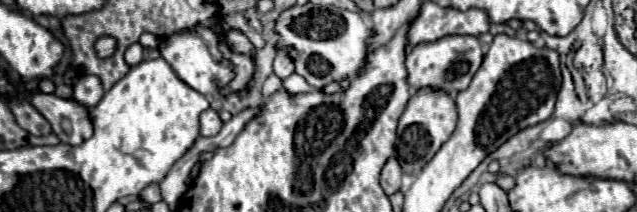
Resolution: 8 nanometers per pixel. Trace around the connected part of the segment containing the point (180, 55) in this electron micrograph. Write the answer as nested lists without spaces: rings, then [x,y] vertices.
[[[221,20],[221,26],[217,26],[217,30],[193,30],[189,34],[175,34],[173,38],[161,40],[159,52],[185,84],[189,84],[199,94],[213,96],[217,94],[217,86],[221,86],[221,82],[229,82],[229,78],[233,78],[229,62],[221,62],[221,52],[217,50],[217,38],[223,38],[227,28],[229,26]]]

